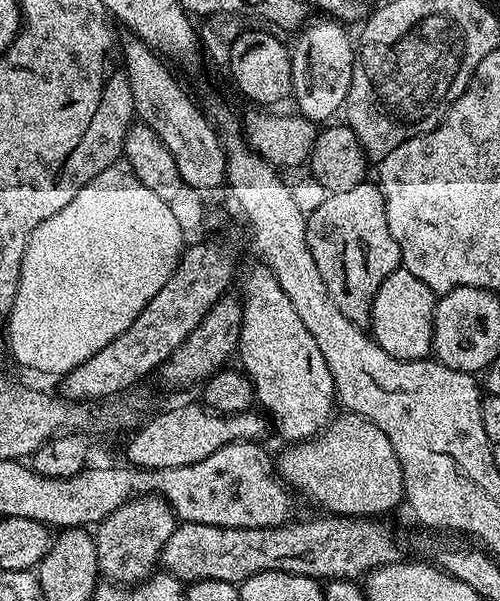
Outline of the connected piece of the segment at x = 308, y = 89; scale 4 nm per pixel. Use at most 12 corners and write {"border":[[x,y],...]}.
{"border":[[309,23],[292,54],[292,96],[313,122],[341,108],[328,68],[352,70],[349,29]]}

